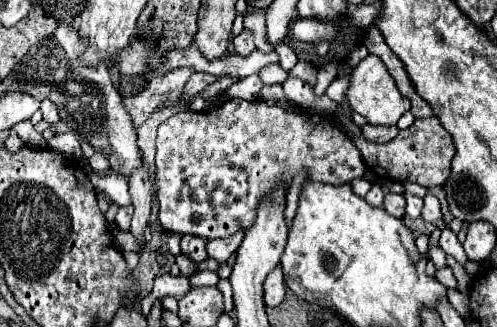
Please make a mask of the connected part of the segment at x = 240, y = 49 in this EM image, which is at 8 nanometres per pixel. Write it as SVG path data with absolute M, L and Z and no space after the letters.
M244 30L240 36L236 36L236 38L232 38L232 44L234 44L234 50L236 50L236 54L238 56L250 56L254 50L256 50L256 46L254 46L254 36L252 36L252 32L248 32L248 30Z

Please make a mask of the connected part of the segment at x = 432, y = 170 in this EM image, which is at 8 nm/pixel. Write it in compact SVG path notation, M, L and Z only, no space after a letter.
M344 114L336 116L336 122L340 124L340 128L344 128L344 132L348 132L352 136L352 142L356 144L356 148L360 148L368 170L372 170L376 176L382 176L382 178L394 180L394 182L402 182L402 184L416 182L426 188L442 186L446 182L446 178L450 176L450 164L454 158L454 142L452 142L452 136L442 128L442 124L438 122L436 116L414 120L414 124L410 128L400 130L398 136L394 140L390 140L388 144L366 142L362 138L360 128Z

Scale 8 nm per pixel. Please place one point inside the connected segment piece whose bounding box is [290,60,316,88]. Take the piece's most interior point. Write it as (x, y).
(305, 71)

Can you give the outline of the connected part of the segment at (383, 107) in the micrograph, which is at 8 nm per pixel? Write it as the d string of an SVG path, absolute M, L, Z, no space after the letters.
M368 54L352 72L350 72L350 86L348 86L348 104L354 112L362 114L370 124L380 126L392 126L398 122L398 118L410 110L410 100L402 96L388 74L384 70L384 64L374 54Z

